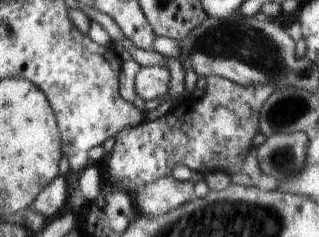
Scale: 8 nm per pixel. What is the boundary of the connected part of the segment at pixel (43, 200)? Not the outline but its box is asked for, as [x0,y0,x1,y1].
[31,176,68,221]

